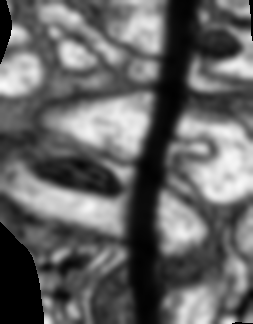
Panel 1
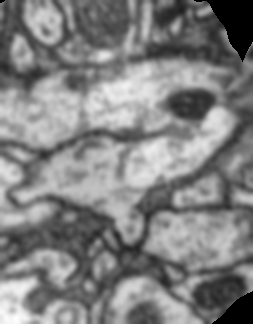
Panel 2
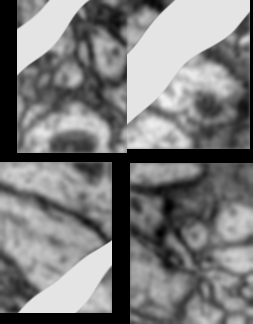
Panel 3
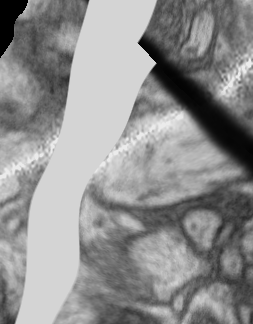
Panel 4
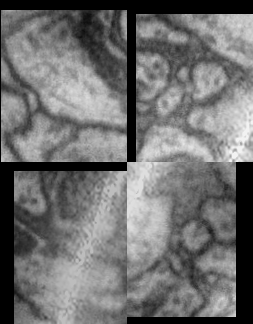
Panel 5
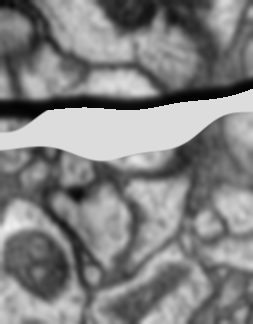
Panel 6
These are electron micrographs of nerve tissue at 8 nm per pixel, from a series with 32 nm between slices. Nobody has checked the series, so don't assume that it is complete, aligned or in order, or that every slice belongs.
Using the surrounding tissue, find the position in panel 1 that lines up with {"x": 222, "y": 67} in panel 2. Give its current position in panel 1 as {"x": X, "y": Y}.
{"x": 18, "y": 197}

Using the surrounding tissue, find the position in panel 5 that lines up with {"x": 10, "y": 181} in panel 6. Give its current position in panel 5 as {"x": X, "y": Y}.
{"x": 146, "y": 108}

